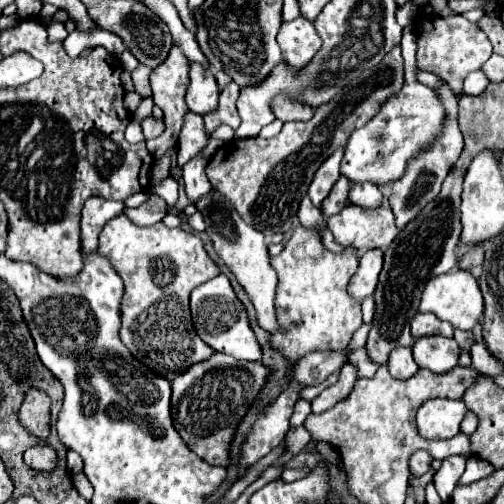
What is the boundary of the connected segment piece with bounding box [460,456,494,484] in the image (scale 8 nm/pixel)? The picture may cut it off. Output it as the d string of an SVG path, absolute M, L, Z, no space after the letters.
M468 458L468 464L466 464L466 472L462 474L460 478L460 484L470 484L470 482L476 482L480 478L486 478L488 474L494 472L494 466L480 460L480 458Z

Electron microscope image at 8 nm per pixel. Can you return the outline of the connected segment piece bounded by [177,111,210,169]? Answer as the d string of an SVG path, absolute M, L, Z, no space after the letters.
M189 111L184 117L184 124L178 139L177 163L179 168L181 169L193 155L201 152L209 139L204 128L203 117Z

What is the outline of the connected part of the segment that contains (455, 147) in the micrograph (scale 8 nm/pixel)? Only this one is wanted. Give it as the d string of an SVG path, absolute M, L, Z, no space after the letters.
M448 84L438 86L436 94L440 94L440 102L444 102L444 110L448 114L448 118L444 118L444 134L440 134L440 138L436 138L436 144L428 146L428 150L424 150L424 154L416 154L416 158L412 158L412 162L408 162L408 170L404 172L404 178L400 178L400 182L396 182L390 188L388 198L390 198L392 212L396 216L398 230L402 230L412 218L418 216L418 212L432 198L436 198L446 174L450 172L452 164L458 160L458 156L462 152L462 134L460 134L460 128L458 128L458 98L448 88Z

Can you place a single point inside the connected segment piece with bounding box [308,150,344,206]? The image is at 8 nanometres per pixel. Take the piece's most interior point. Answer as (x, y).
(327, 175)

